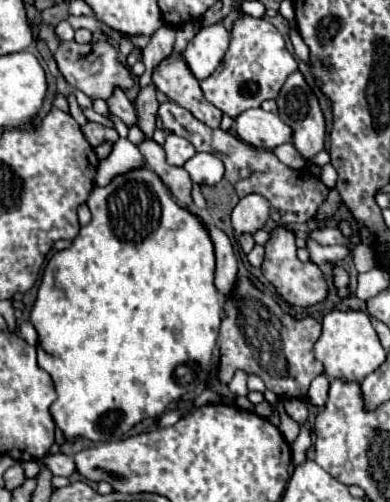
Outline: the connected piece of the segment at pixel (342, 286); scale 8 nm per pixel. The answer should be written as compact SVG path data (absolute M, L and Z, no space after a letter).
M334 268L334 282L340 296L348 296L348 274L342 268Z

